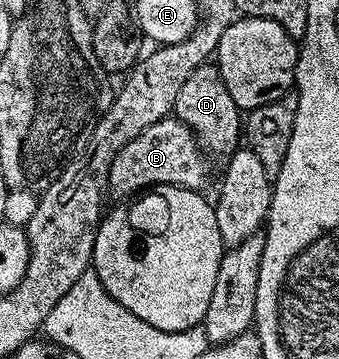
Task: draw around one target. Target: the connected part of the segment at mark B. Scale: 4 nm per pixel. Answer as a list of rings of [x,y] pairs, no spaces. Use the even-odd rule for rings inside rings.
[[[172,115],[163,117],[153,127],[145,127],[137,139],[125,143],[109,167],[107,188],[119,197],[134,198],[152,187],[176,185],[182,189],[202,190],[207,181],[208,158],[200,149],[195,133],[184,121]]]

